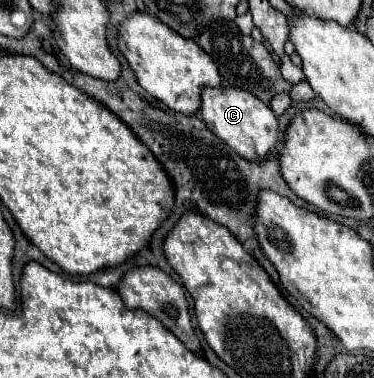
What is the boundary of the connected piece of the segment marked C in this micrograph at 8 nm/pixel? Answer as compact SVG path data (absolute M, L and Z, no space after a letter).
M204 87L200 117L204 119L206 127L218 139L222 139L232 151L254 163L266 161L266 157L274 151L274 147L280 141L278 119L272 113L272 109L254 95L250 95L248 91L242 91L238 87L220 87L220 89Z

